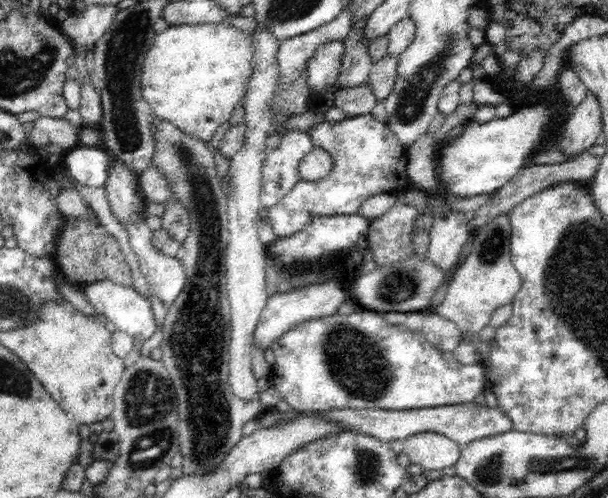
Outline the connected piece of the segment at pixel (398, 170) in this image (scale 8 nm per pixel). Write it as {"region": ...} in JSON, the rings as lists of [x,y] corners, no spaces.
{"region":[[[372,113],[354,118],[342,118],[340,121],[325,120],[315,124],[306,133],[310,135],[314,147],[322,147],[330,153],[334,166],[330,174],[327,174],[322,180],[298,181],[275,206],[270,209],[263,207],[260,209],[259,224],[264,220],[269,220],[277,238],[292,237],[295,233],[301,232],[315,217],[357,214],[364,200],[368,200],[374,194],[384,194],[384,192],[398,194],[411,187],[410,176],[407,175],[407,147],[399,141],[399,138],[387,125],[378,122]]]}

